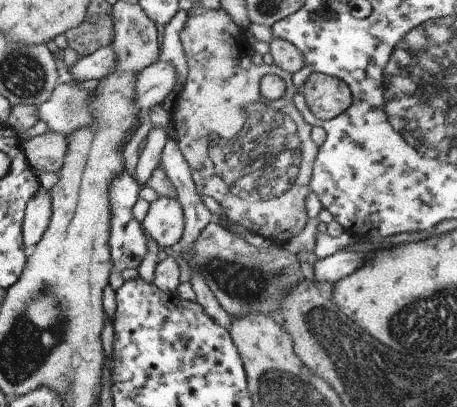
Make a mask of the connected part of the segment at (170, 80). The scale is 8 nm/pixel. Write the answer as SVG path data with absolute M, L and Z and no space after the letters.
M156 61L135 75L135 107L148 110L161 104L178 80L177 71L169 61Z

